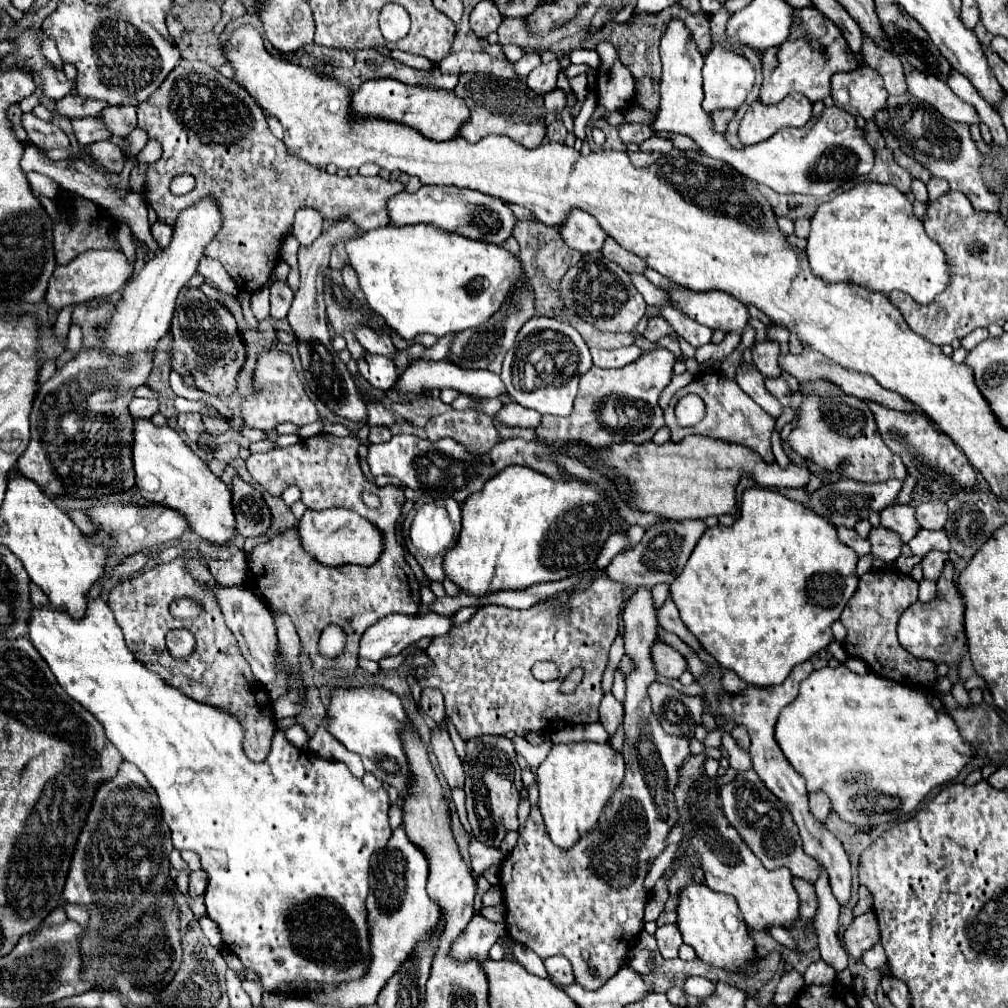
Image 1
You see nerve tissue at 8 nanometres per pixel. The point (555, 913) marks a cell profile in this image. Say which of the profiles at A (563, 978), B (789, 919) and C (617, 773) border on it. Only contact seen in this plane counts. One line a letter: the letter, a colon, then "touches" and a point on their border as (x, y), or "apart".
A: touches (567, 959)
B: touches (676, 787)
C: touches (598, 817)

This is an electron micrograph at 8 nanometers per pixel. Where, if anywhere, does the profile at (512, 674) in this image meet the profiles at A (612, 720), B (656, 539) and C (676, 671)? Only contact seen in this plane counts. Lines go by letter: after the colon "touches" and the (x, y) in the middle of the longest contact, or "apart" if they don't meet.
A: touches (598, 707)
B: touches (613, 578)
C: apart

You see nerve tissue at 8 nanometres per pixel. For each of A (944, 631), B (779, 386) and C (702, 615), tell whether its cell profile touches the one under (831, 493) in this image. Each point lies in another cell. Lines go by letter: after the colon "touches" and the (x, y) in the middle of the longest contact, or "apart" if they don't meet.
A: apart
B: apart
C: touches (806, 506)

